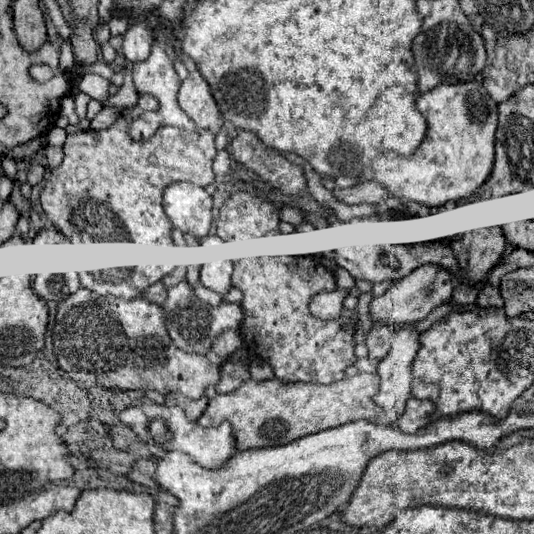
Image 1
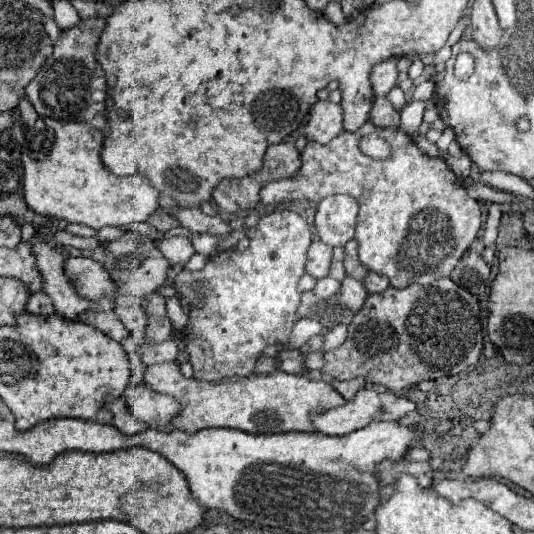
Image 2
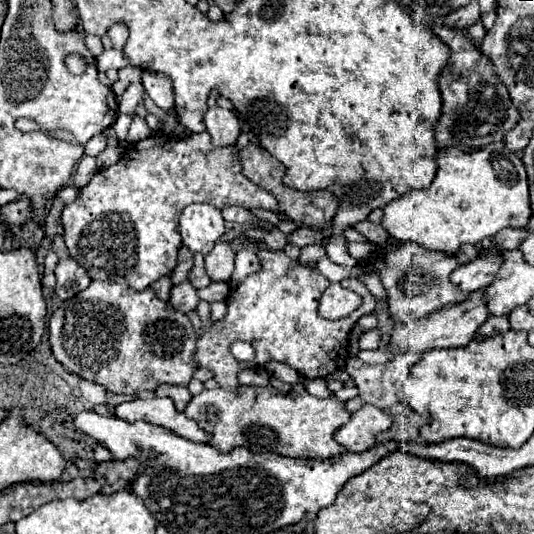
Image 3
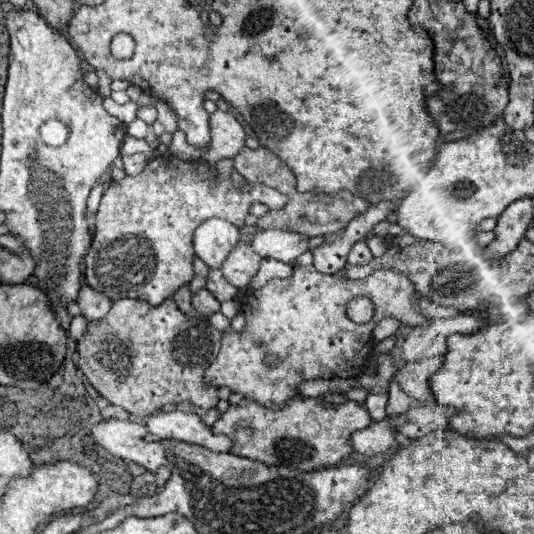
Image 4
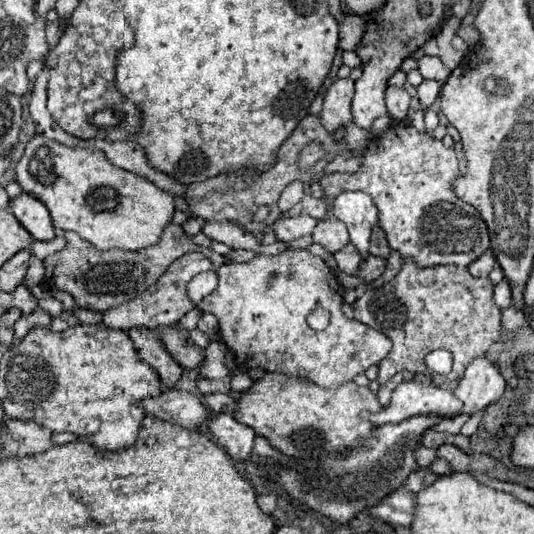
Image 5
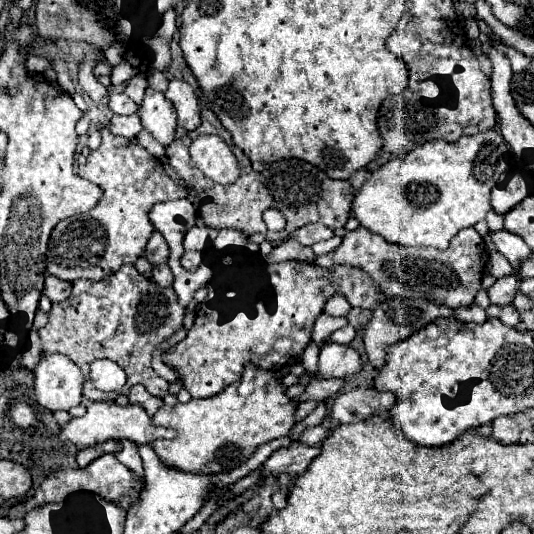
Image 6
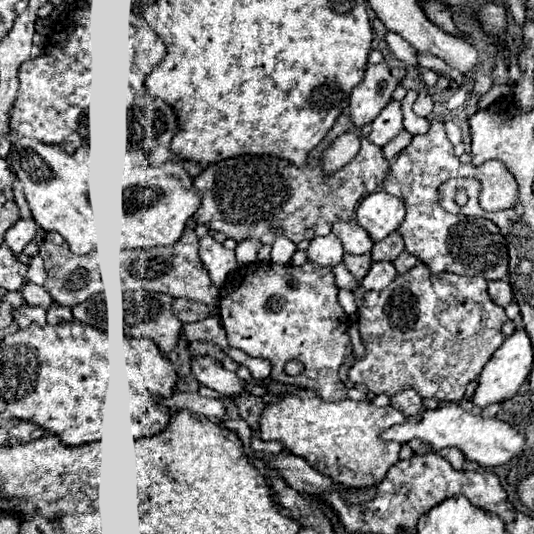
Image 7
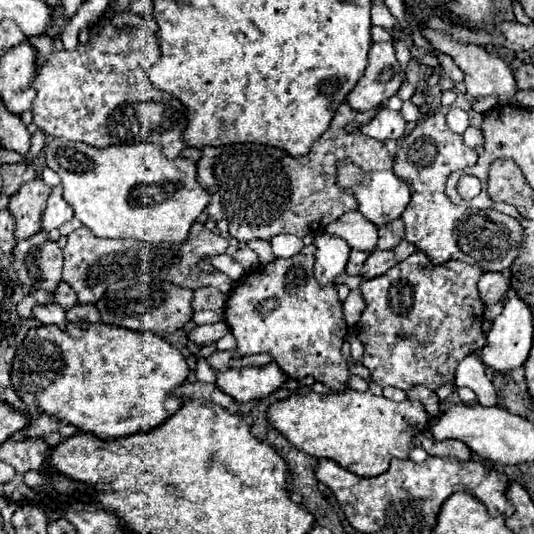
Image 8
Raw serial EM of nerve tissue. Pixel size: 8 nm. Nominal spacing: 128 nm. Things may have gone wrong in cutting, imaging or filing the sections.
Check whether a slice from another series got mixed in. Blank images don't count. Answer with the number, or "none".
none

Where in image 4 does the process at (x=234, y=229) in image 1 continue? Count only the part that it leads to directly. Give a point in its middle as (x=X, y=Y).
(x=303, y=320)

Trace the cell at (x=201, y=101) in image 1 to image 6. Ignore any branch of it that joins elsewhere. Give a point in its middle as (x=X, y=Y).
(x=185, y=100)

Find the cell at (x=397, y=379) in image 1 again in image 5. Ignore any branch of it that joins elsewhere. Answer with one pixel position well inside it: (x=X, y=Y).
(x=238, y=440)

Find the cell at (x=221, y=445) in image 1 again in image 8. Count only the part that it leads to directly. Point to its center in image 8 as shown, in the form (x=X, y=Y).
(x=494, y=435)

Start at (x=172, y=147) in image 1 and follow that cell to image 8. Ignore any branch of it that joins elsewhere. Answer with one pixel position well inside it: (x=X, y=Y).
(x=444, y=231)

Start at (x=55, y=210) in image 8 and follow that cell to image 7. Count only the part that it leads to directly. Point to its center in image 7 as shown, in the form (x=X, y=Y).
(x=24, y=230)

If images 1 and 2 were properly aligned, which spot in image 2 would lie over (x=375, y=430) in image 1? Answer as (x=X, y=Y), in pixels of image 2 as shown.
(x=153, y=431)

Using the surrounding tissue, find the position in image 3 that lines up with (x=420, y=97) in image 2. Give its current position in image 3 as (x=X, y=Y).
(x=129, y=102)

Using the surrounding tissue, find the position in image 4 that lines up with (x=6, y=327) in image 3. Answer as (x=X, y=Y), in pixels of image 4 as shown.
(x=36, y=355)

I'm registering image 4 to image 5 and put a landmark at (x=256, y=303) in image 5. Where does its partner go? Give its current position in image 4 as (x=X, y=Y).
(x=320, y=320)

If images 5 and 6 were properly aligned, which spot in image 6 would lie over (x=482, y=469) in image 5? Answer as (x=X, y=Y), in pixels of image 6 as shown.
(x=69, y=485)

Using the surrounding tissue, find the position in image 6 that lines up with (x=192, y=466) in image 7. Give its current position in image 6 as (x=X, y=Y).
(x=354, y=465)

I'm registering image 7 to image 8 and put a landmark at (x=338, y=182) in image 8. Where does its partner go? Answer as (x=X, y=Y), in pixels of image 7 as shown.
(x=341, y=190)

